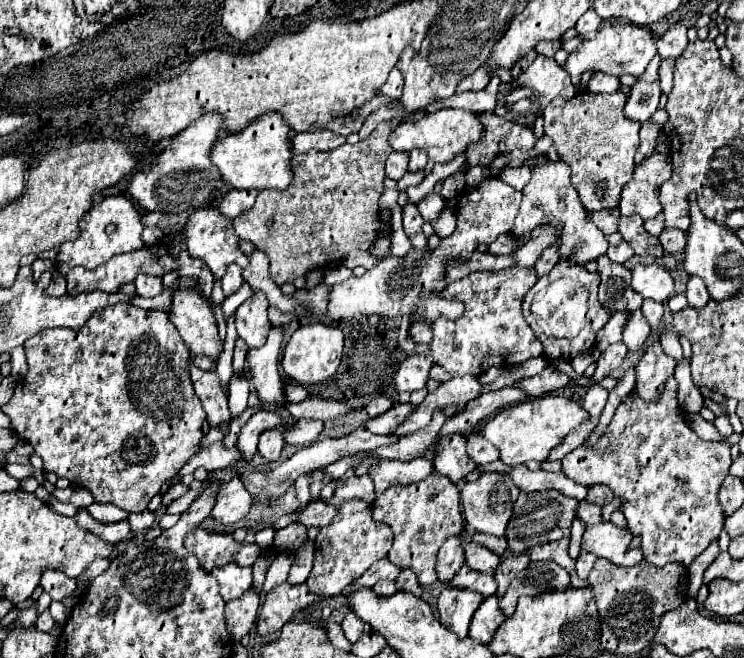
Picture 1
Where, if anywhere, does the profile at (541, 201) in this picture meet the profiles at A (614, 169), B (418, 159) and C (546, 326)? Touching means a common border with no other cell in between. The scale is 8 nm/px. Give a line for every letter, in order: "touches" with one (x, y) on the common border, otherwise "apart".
A: touches (573, 186)
B: apart
C: touches (572, 262)

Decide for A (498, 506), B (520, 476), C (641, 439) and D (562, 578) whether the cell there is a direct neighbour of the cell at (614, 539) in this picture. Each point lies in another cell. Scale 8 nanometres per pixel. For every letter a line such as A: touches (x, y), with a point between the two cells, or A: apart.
A: apart
B: apart
C: touches (642, 551)
D: apart

